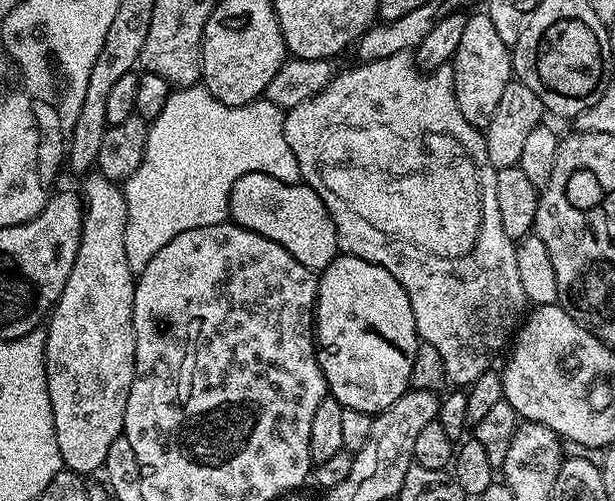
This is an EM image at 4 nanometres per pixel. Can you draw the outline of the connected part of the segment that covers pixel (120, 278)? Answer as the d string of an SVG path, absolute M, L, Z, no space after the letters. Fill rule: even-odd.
M99 171L89 172L83 181L84 222L82 223L80 246L78 247L78 255L74 259L74 267L70 271L70 279L66 279L66 287L46 321L46 367L44 370L46 371L46 383L52 404L52 414L54 415L54 435L58 439L58 451L64 460L64 468L81 475L89 475L88 473L94 472L95 469L96 472L103 470L106 451L110 451L110 443L114 443L114 439L121 437L124 432L126 399L130 395L132 380L136 377L136 340L134 339L134 323L132 322L134 319L136 277L126 259L126 201L123 188L117 182L103 177Z

